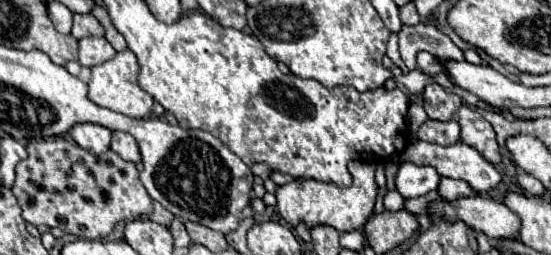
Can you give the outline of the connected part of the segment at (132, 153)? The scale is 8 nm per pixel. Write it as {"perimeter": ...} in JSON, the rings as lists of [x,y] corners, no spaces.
{"perimeter":[[[114,132],[114,134],[112,134],[110,150],[114,150],[114,152],[120,154],[124,160],[134,162],[134,164],[138,164],[138,162],[142,160],[134,136],[130,136],[130,134],[126,134],[126,132]]]}

